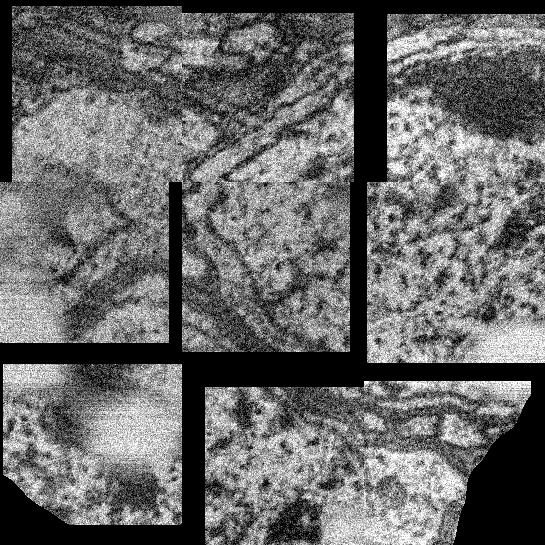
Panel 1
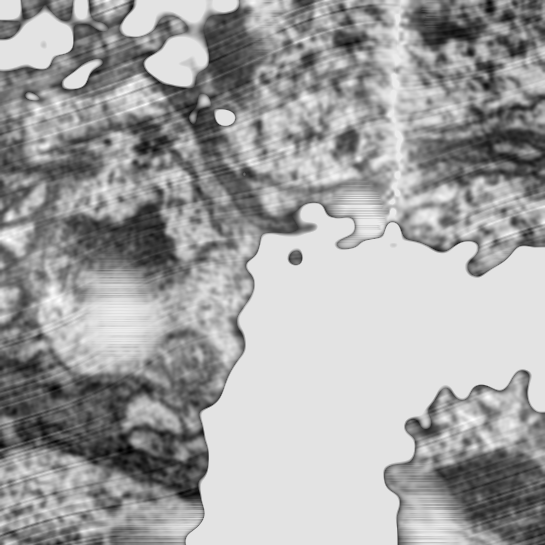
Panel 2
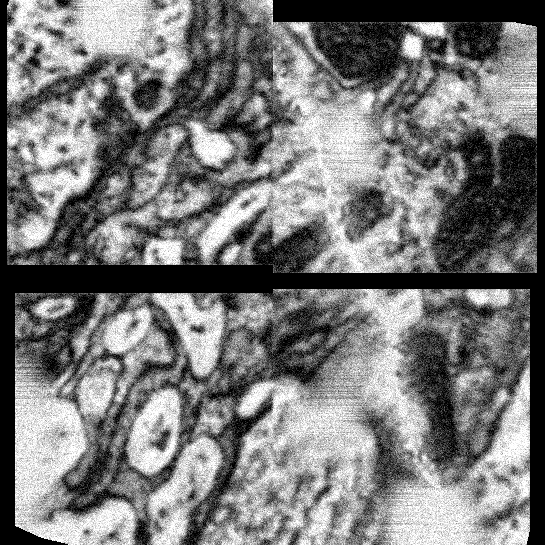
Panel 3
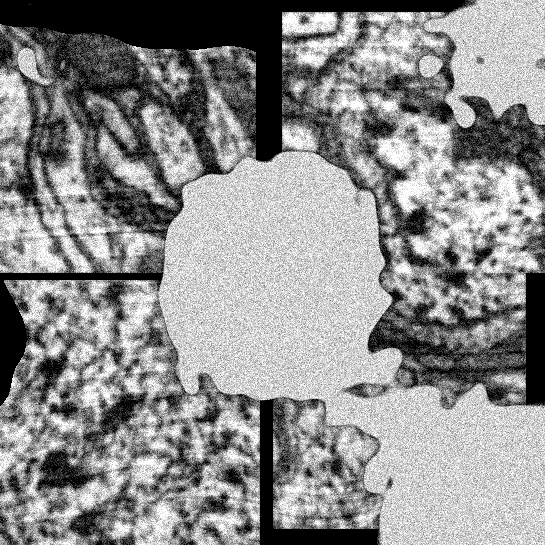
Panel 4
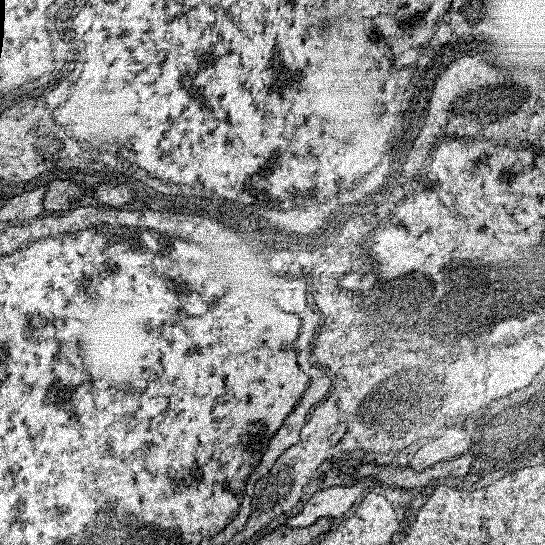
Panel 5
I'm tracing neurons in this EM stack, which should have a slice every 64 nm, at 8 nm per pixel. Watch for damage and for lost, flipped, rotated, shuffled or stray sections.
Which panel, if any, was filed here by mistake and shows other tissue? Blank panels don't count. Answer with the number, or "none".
3

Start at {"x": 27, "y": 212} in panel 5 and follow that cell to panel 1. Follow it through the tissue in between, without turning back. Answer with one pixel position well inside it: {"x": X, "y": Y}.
{"x": 455, "y": 430}

